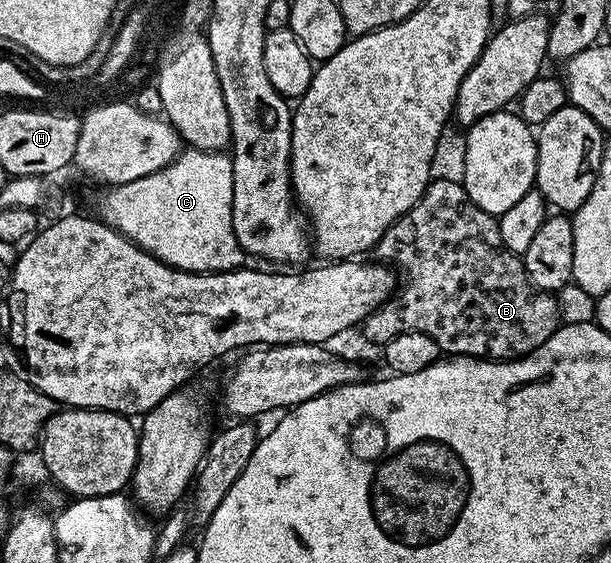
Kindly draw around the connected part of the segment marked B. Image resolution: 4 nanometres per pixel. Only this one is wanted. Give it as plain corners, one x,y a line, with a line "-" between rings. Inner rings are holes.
431,178
430,184
426,186
426,191
420,197
420,201
416,201
416,205
412,205
412,209
408,209
408,213
401,215
386,230
384,237
380,237
376,254
378,254
377,258
379,260
393,265
399,272
401,272
400,270
406,271
406,284
403,287
401,284
397,288
396,293
391,295
385,303
380,304
360,325
360,332
362,331
363,337
368,342
375,343
378,349
385,348
386,343
392,341
392,337
400,337
400,333
416,333
419,331
428,337
432,337
432,341
436,341
439,352
445,353
447,356
469,357
487,361
509,361
526,355
529,351
534,351
540,345
544,345
544,341
548,341
548,337
552,337
552,333
560,325
560,304
557,298
551,292
538,291
530,284
526,267
522,264
522,256
512,253
504,245
504,241
498,232
497,218
488,213
484,213
484,209
476,206
472,201
472,197
468,197
466,188
462,186
457,178

